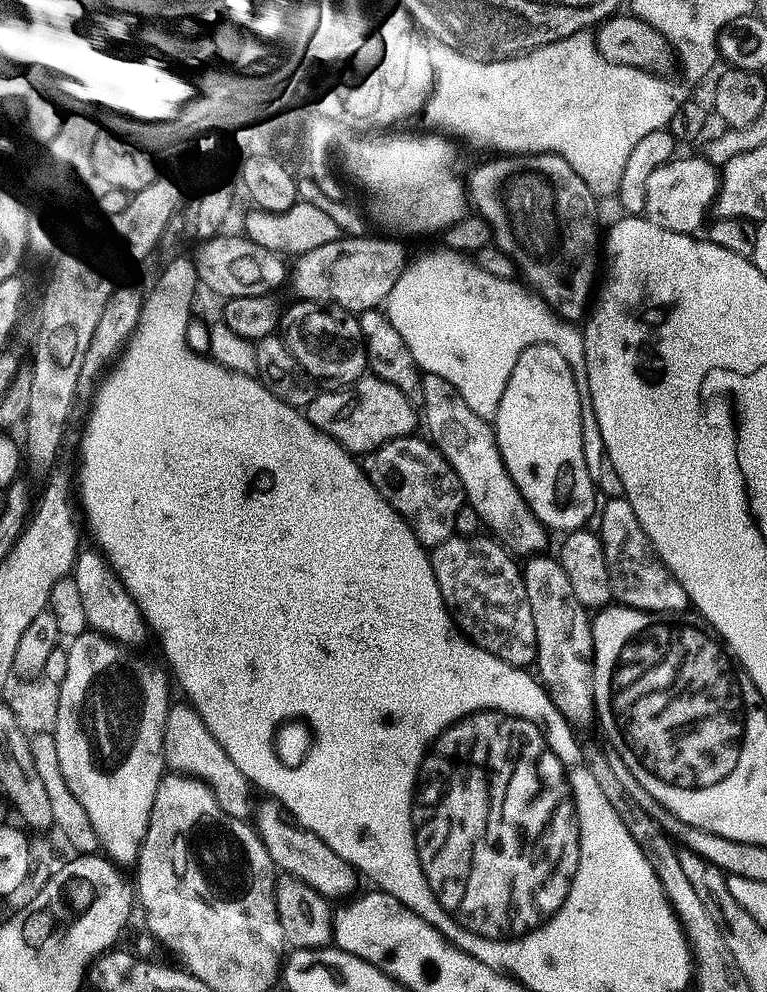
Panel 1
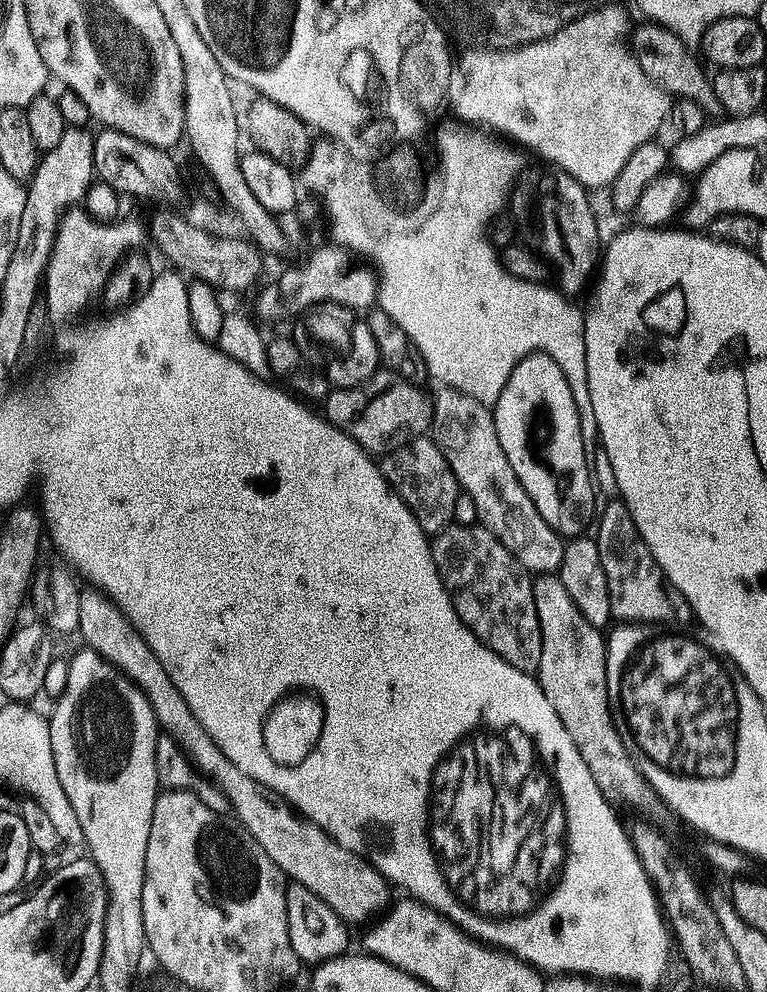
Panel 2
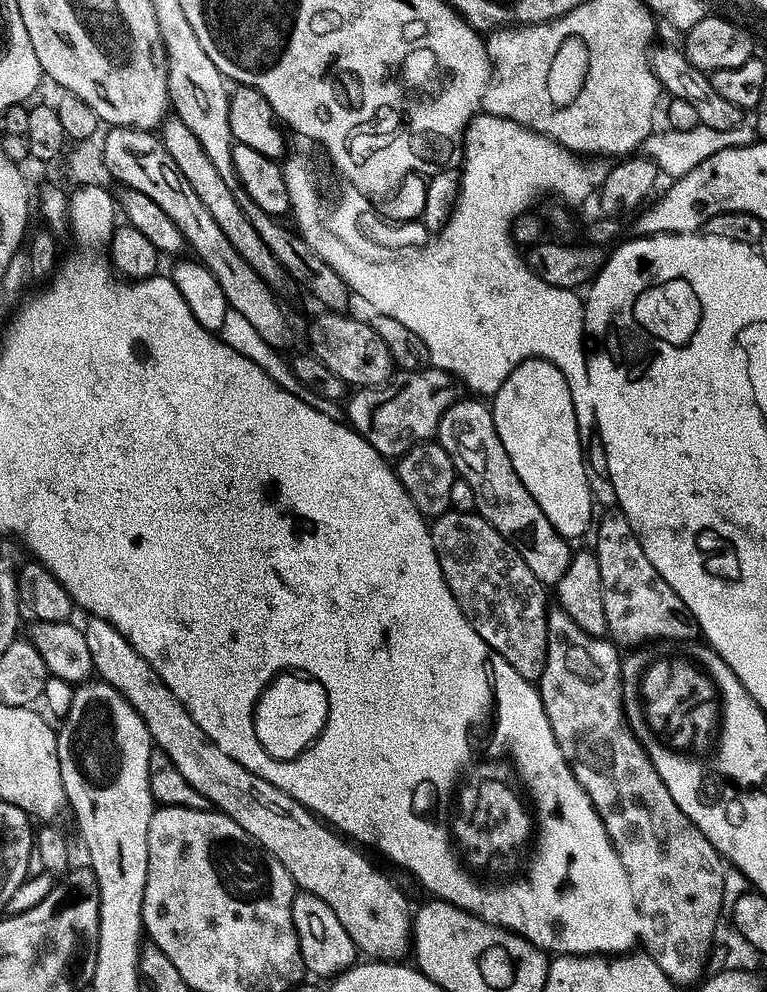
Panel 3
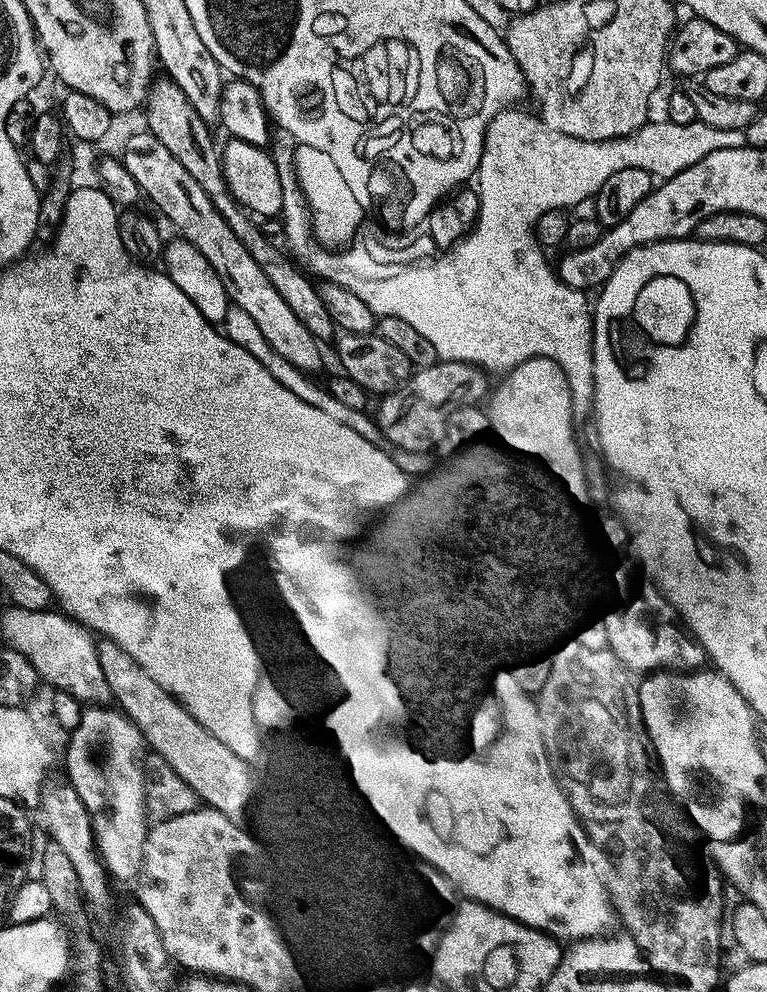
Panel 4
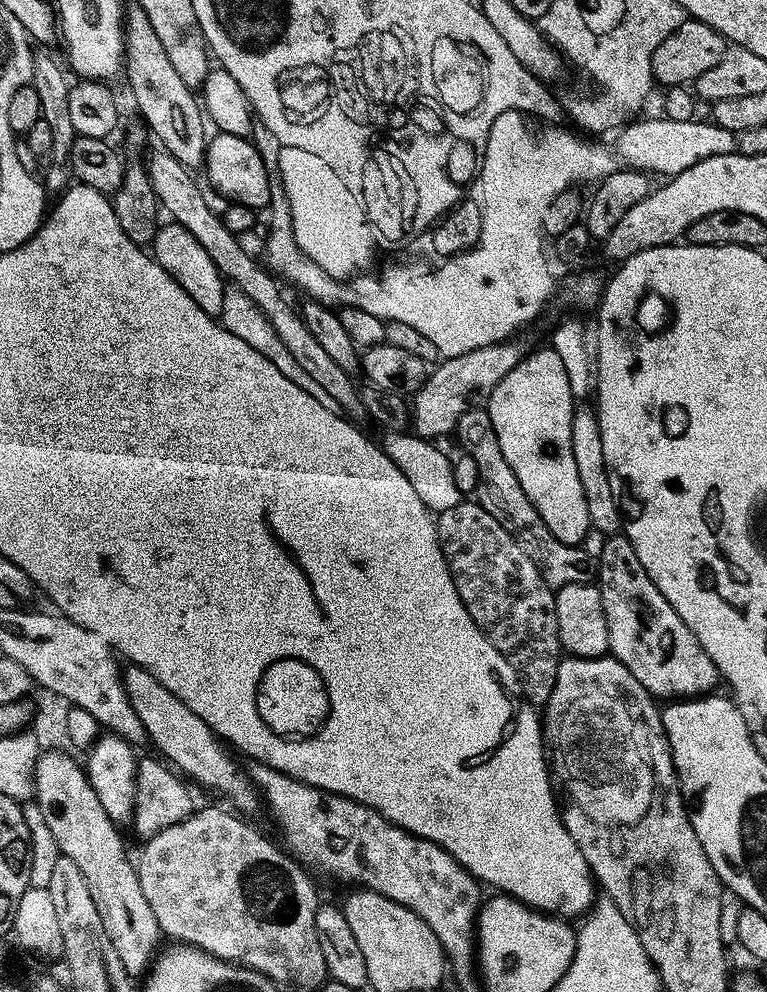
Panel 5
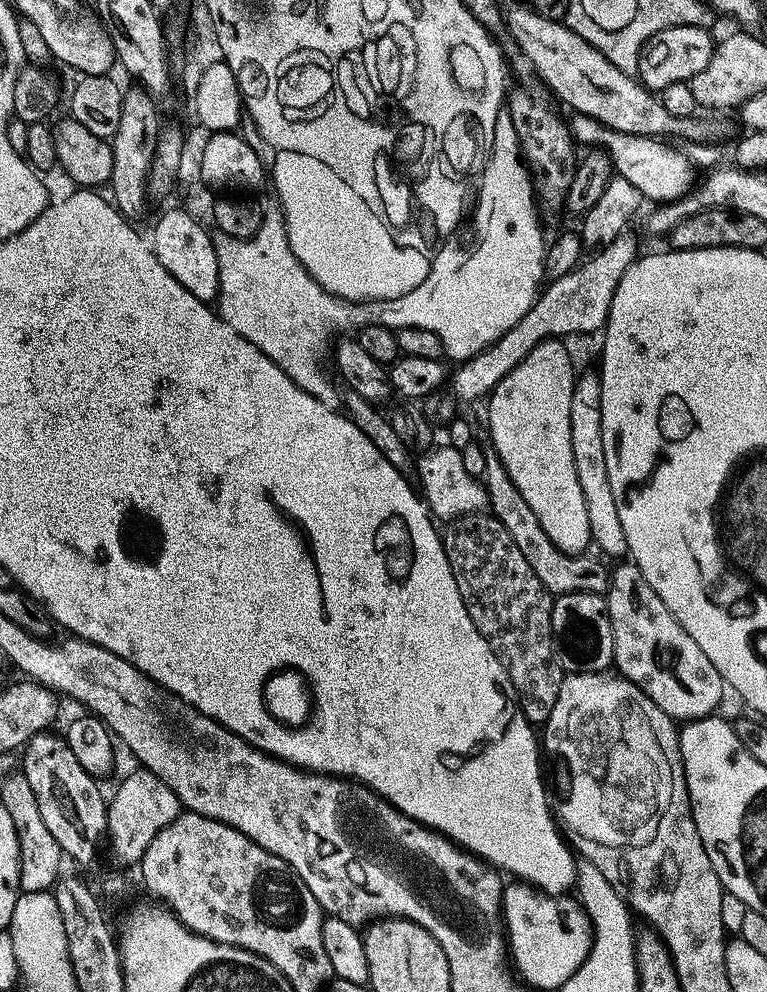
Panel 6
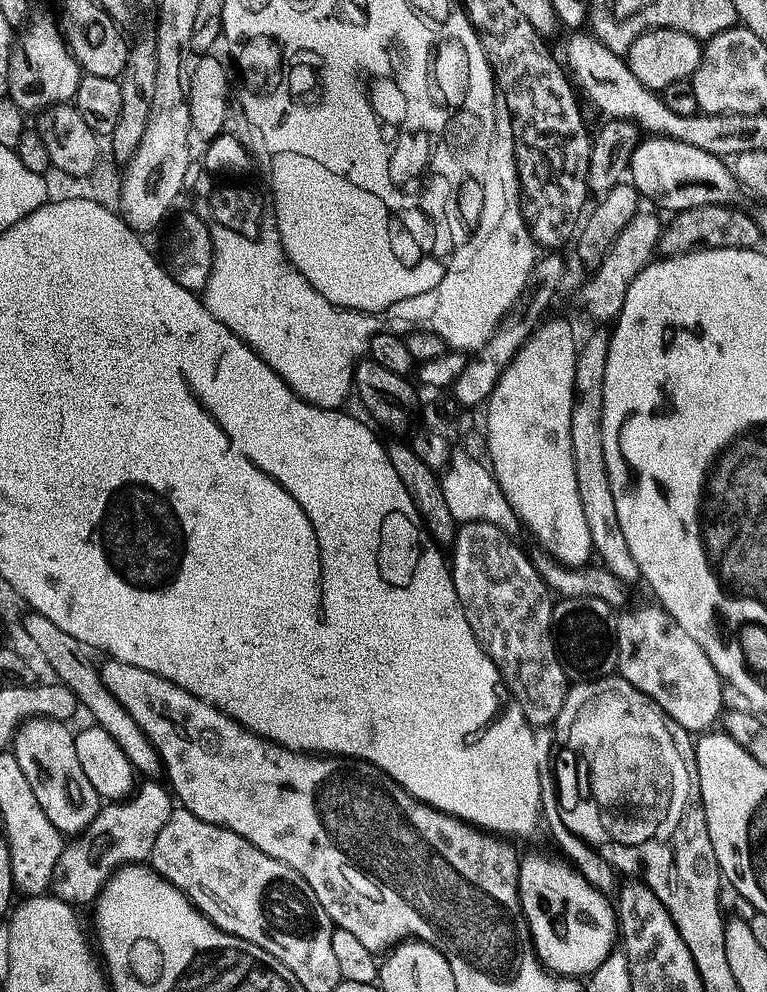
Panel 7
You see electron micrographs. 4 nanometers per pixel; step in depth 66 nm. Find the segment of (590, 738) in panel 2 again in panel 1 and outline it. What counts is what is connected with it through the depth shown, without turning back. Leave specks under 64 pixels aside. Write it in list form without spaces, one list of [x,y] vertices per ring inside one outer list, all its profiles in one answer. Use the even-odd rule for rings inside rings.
[[[555,555],[533,556],[523,565],[522,571],[530,610],[534,610],[534,626],[538,630],[539,679],[553,705],[568,719],[569,725],[577,729],[588,728],[591,724],[593,727],[596,720],[596,699],[592,693],[593,617],[589,609],[578,602],[578,594],[574,594],[570,578]]]

